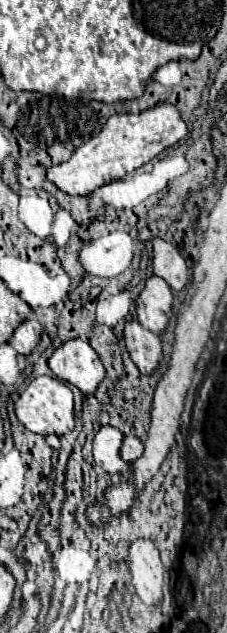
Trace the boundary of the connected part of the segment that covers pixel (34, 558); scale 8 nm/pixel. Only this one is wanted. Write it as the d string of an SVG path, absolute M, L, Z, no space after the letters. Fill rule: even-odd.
M38 540L30 546L26 546L24 550L24 558L30 562L30 564L42 564L46 558L48 558L48 544L44 540Z

